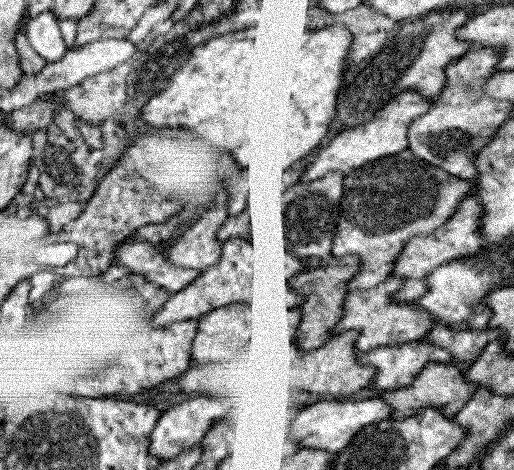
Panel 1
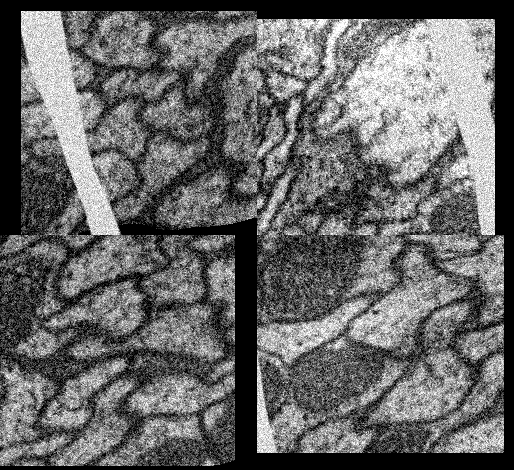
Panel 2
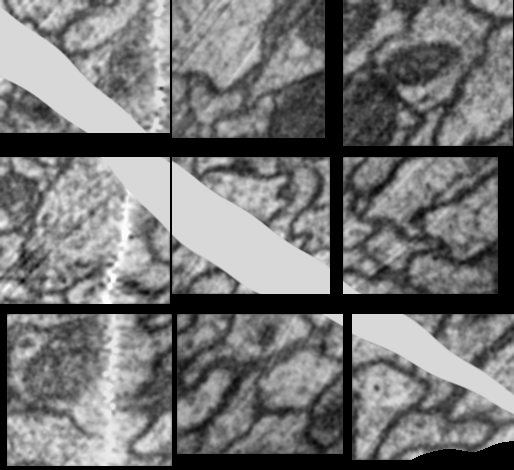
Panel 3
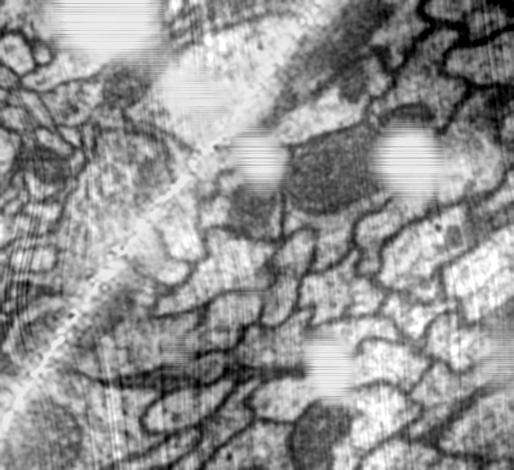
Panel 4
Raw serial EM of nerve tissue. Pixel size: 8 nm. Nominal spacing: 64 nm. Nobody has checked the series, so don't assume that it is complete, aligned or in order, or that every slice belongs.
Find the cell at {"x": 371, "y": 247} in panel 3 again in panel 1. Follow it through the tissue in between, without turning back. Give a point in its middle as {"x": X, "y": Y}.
{"x": 467, "y": 346}

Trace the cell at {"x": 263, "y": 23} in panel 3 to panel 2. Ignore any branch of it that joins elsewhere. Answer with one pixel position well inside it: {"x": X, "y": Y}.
{"x": 406, "y": 98}

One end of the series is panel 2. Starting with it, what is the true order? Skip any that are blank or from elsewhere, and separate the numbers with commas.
2, 1, 4, 3

